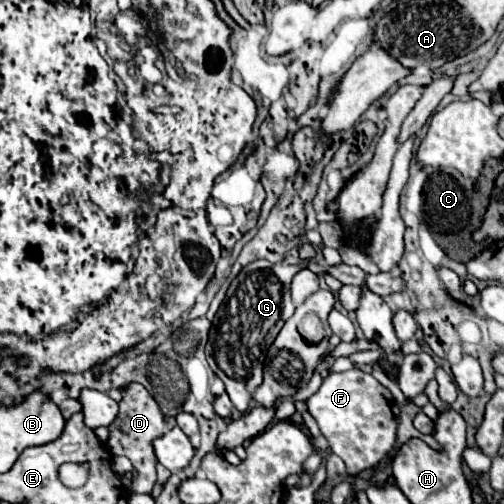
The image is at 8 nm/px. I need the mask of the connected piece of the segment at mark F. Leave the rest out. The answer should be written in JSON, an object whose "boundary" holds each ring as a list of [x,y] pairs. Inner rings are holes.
{"boundary":[[[360,369],[332,373],[322,381],[318,393],[314,393],[306,403],[310,415],[320,427],[320,433],[328,439],[330,451],[346,463],[348,475],[372,469],[394,447],[400,411],[392,393],[370,373]]]}

